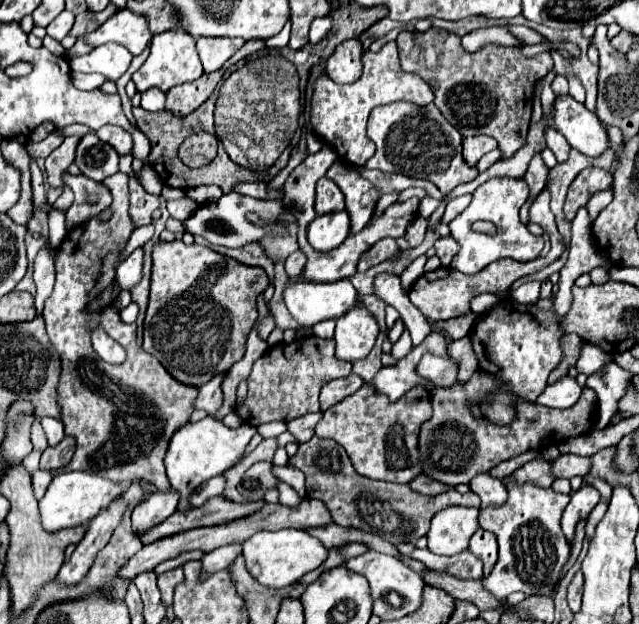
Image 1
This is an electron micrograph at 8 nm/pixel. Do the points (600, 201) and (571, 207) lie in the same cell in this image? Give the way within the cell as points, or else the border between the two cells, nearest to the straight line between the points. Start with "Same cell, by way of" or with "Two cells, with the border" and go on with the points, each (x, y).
Two cells, with the border (586, 206), (586, 204), (589, 202), (589, 199), (594, 194), (612, 188)

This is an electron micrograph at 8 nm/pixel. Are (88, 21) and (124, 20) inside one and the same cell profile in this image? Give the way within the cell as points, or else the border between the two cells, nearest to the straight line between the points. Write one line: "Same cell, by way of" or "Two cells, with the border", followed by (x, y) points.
Two cells, with the border (83, 38), (85, 35), (101, 28), (103, 23), (117, 12)

